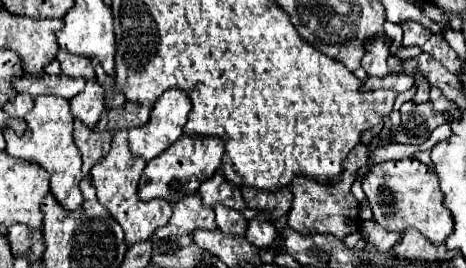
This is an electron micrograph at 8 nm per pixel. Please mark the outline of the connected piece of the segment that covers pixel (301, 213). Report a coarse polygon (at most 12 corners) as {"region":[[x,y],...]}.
{"region":[[360,143],[344,159],[342,179],[322,185],[296,177],[288,227],[300,235],[360,229],[350,187],[368,161]]}

